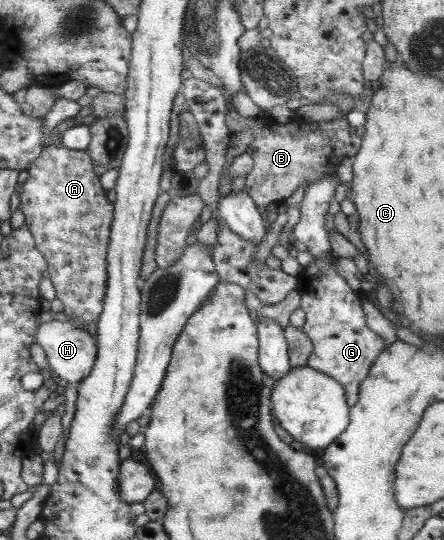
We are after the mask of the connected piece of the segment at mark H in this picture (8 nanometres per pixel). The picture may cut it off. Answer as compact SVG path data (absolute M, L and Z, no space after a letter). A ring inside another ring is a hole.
M53 319L45 322L37 332L35 344L43 348L52 373L76 385L92 374L98 360L98 340L95 340L85 329L71 324L69 320L62 322Z

